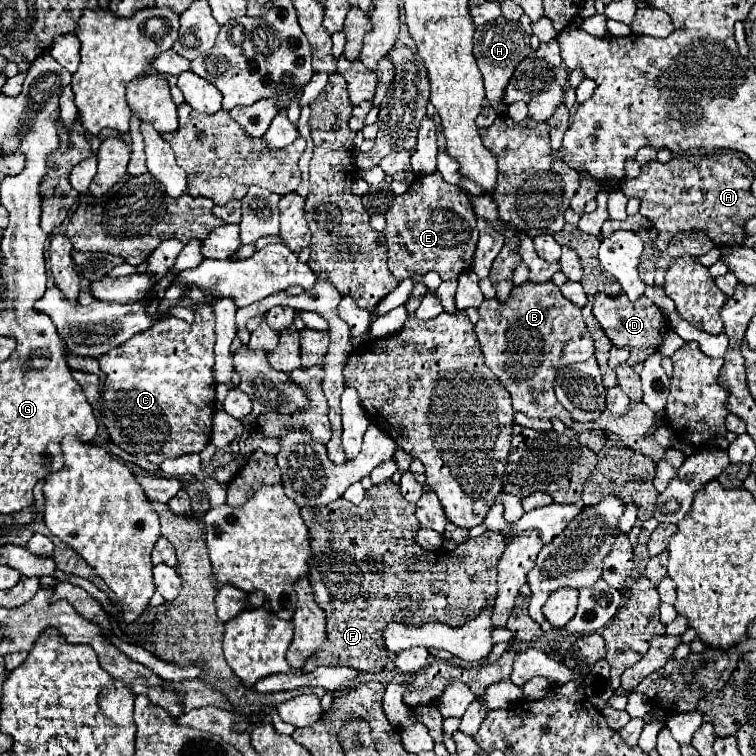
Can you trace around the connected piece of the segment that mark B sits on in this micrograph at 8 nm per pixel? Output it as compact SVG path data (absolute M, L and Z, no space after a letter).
M526 281L512 289L506 303L500 303L498 299L484 299L478 313L480 319L476 323L476 335L486 365L510 393L514 411L542 419L558 417L566 423L566 427L572 427L572 417L554 395L554 379L560 367L586 361L594 355L594 341L584 325L582 307L568 301L560 287L552 281Z

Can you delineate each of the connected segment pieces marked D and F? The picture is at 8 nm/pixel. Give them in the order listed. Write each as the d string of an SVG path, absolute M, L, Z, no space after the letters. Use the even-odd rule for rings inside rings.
M596 293L594 301L592 301L592 311L594 317L598 319L600 327L604 329L606 337L612 341L614 347L630 349L630 359L626 361L628 365L636 365L636 363L644 363L652 351L656 351L662 345L664 339L664 331L668 331L668 319L666 315L660 311L658 305L654 305L648 297L638 297L638 301L628 301L628 297L624 293L620 293L618 297L610 297L606 293Z
M390 479L390 481L384 481L382 485L372 485L366 495L364 495L364 501L360 505L352 505L348 503L346 499L338 499L326 507L304 507L300 511L308 531L310 531L310 545L312 545L312 557L310 557L310 583L312 583L312 591L314 591L314 597L316 597L316 603L320 607L324 607L324 613L326 613L326 619L328 619L328 639L326 643L320 647L318 653L314 653L306 665L304 665L304 671L314 671L316 667L320 665L346 665L346 667L354 667L362 673L378 673L382 669L388 667L388 653L386 653L386 643L384 643L384 631L386 631L386 625L390 623L404 623L404 625L424 625L424 623L444 623L444 625L450 625L450 627L458 627L458 625L464 625L466 621L472 621L478 613L482 613L482 609L486 605L490 605L490 601L494 599L496 595L496 563L506 547L506 541L502 539L502 535L498 533L482 533L480 537L474 537L474 539L468 539L466 543L458 545L454 551L446 551L446 549L438 549L438 551L426 551L422 549L418 543L416 543L416 531L418 531L418 519L414 517L414 505L412 503L406 503L406 499L400 495L400 487ZM410 609L414 609L414 617L418 617L416 623L412 621L406 621L406 613L410 613Z

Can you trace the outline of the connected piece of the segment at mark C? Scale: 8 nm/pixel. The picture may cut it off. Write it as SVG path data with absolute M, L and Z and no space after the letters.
M210 303L196 305L194 323L172 315L104 353L98 363L106 373L102 421L110 439L154 465L186 453L200 453L210 441L214 409L214 315Z

